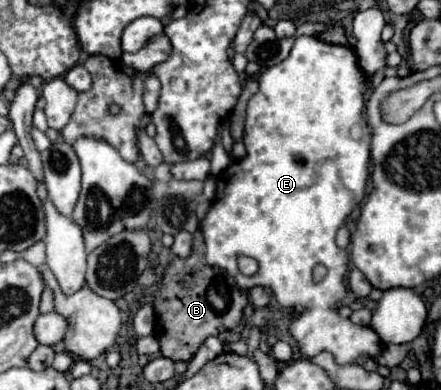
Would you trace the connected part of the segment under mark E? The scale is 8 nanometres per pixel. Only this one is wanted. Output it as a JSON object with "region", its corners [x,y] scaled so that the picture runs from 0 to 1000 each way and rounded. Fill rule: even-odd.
{"region":[[[673,95],[655,146],[601,177],[583,208],[587,233],[560,269],[551,351],[560,397],[524,418],[492,454],[488,521],[456,567],[469,674],[510,690],[533,710],[546,741],[592,731],[624,756],[633,782],[683,787],[683,797],[692,797],[692,823],[660,823],[655,854],[673,874],[687,915],[701,921],[741,900],[769,936],[810,931],[823,910],[855,915],[868,895],[859,859],[841,838],[810,833],[764,803],[764,777],[787,756],[782,700],[791,695],[791,664],[787,644],[764,633],[760,597],[800,531],[823,515],[841,418],[841,326],[832,326],[823,305],[828,259],[819,238],[828,192],[796,121],[746,115],[719,95]],[[537,654],[574,659],[587,674],[587,695],[569,710],[542,700]],[[723,674],[741,685],[741,705],[714,726],[710,685]]]}

